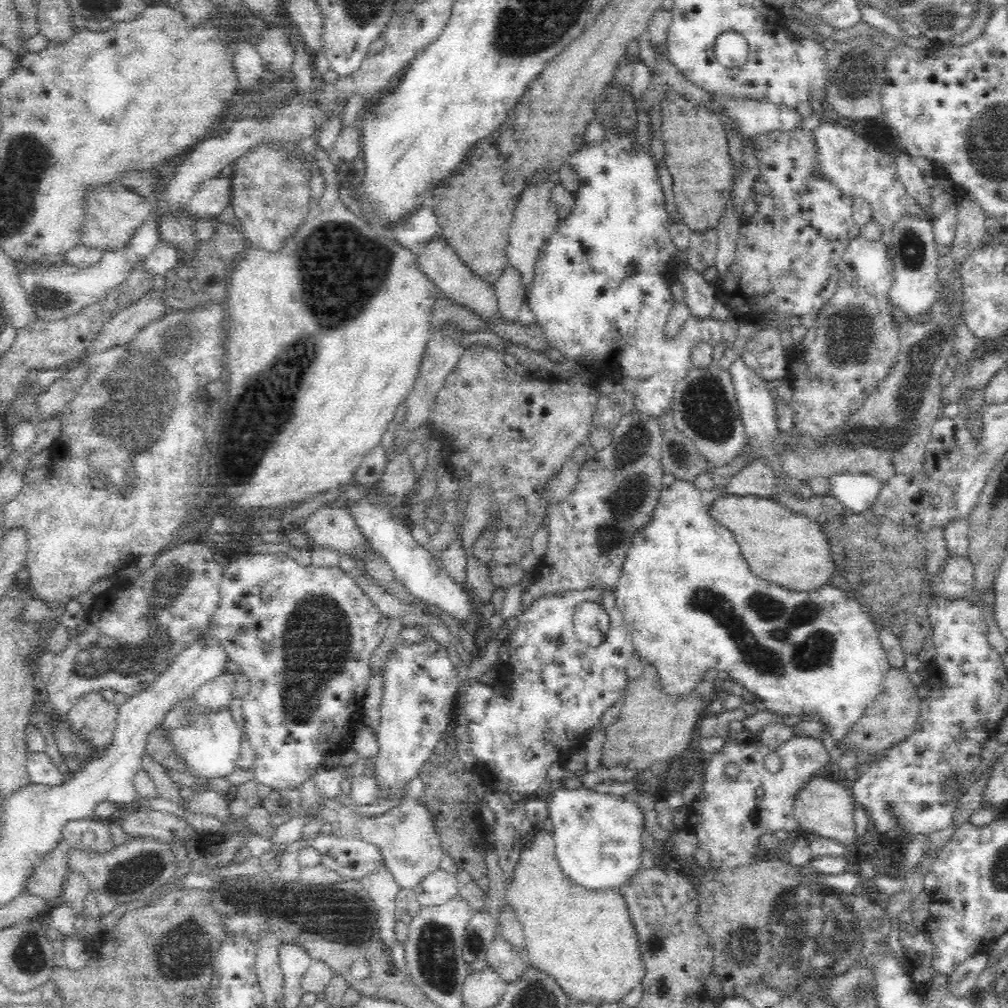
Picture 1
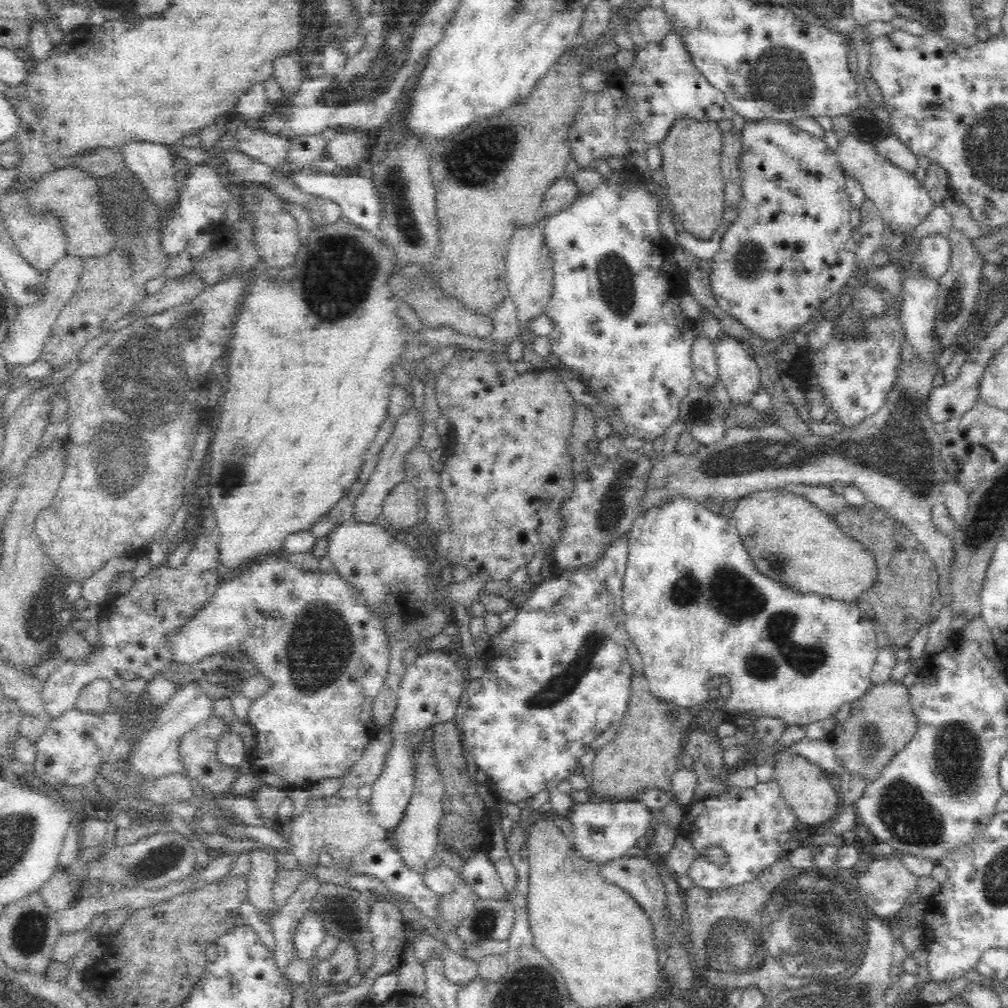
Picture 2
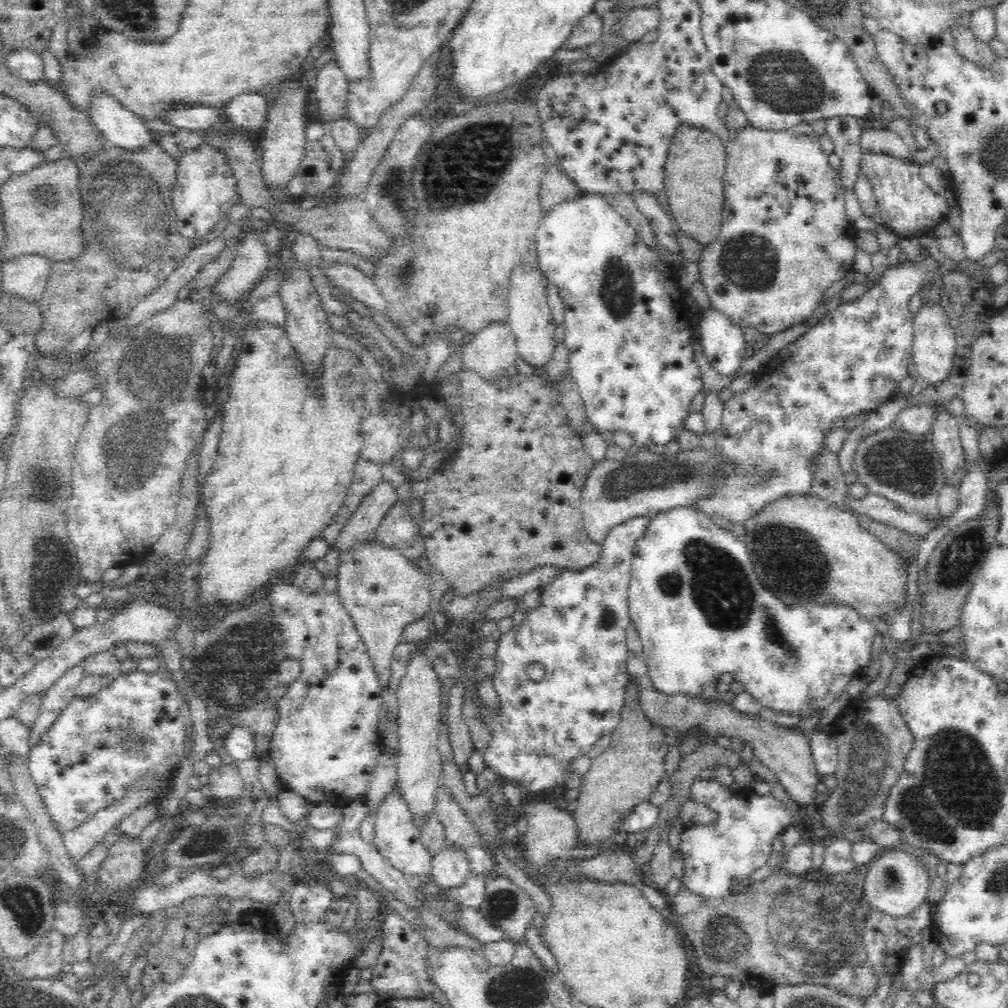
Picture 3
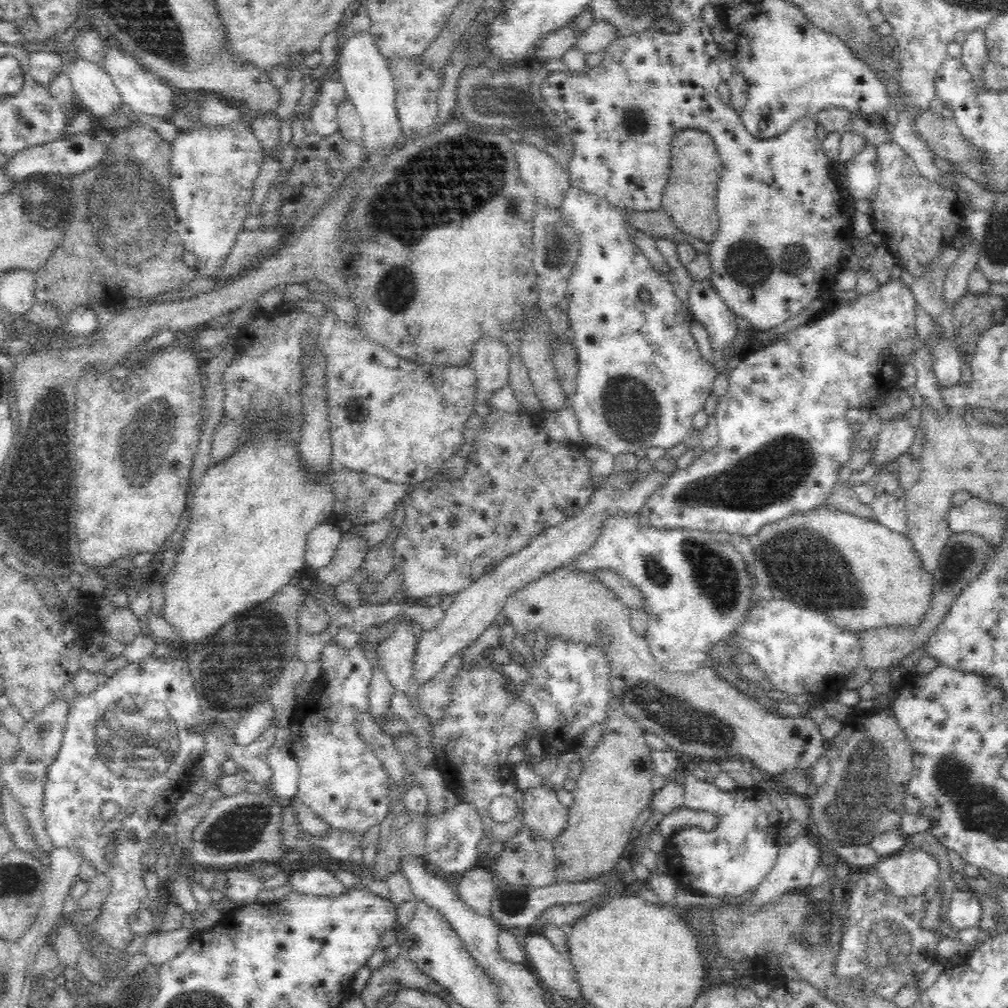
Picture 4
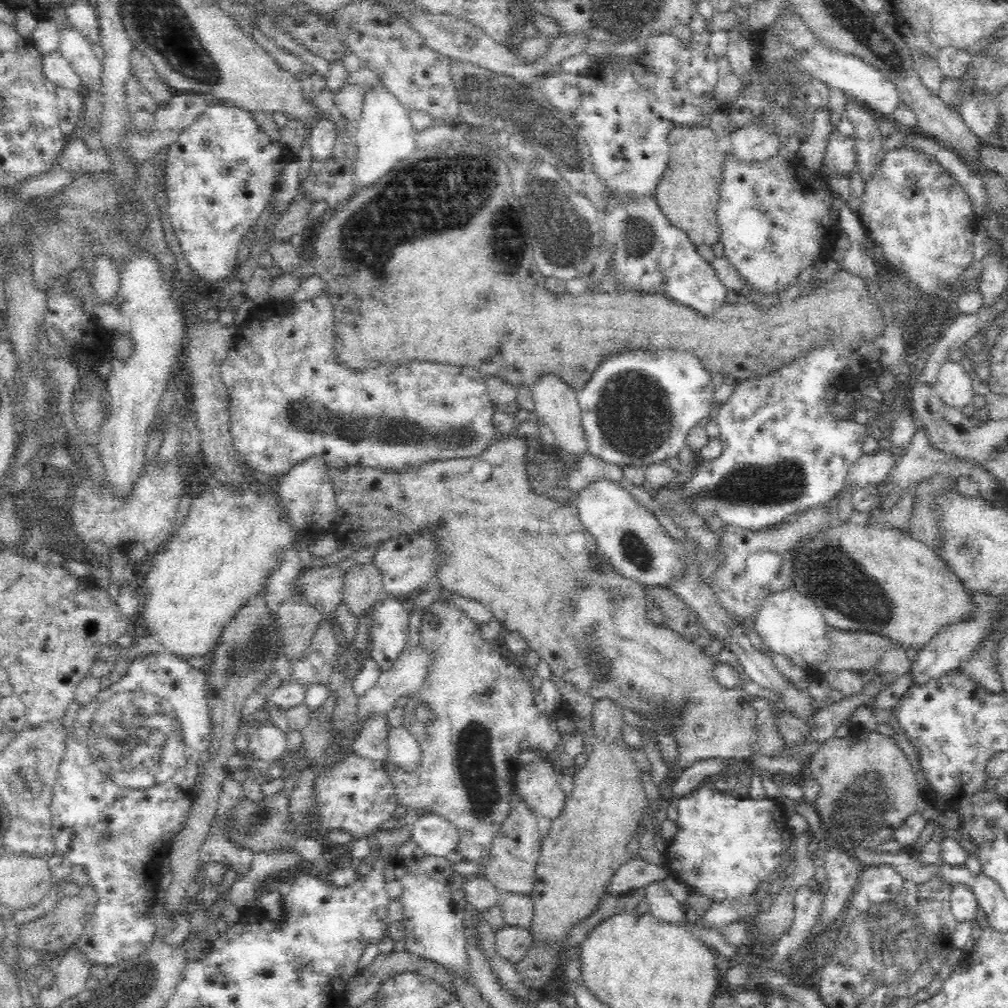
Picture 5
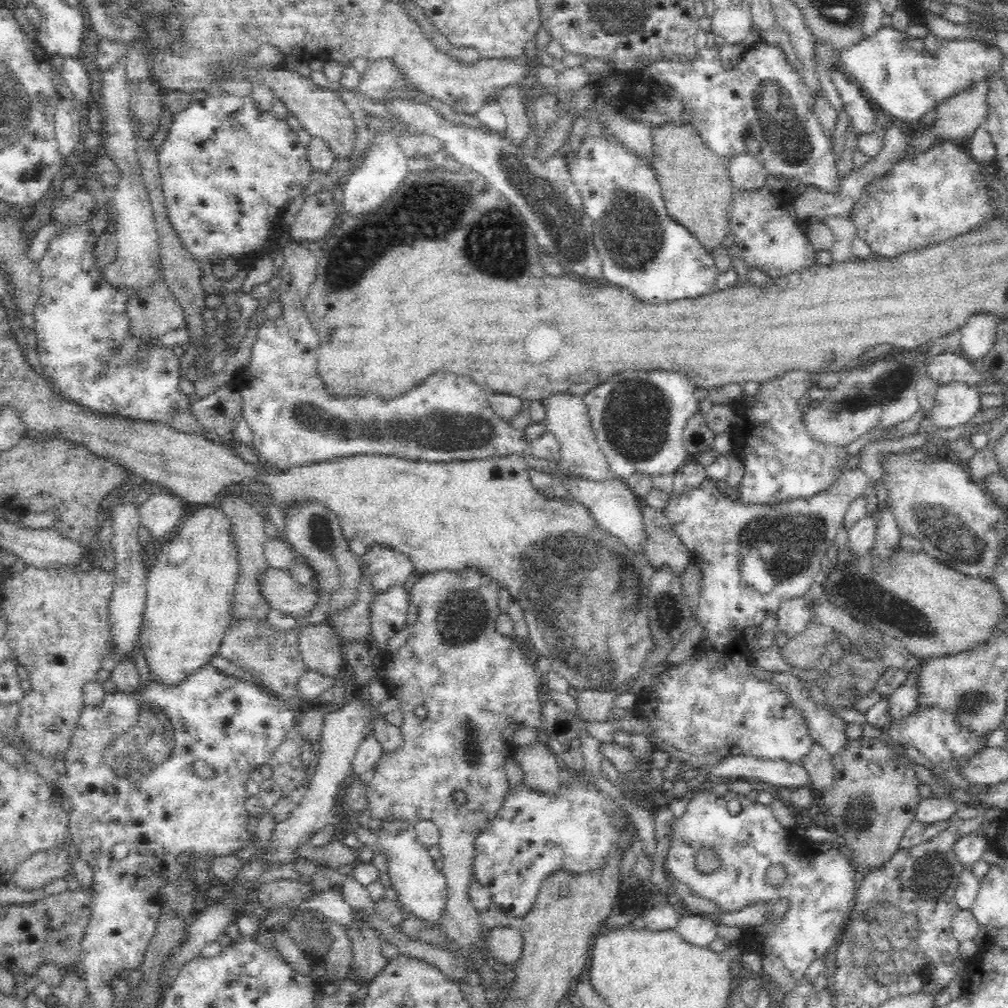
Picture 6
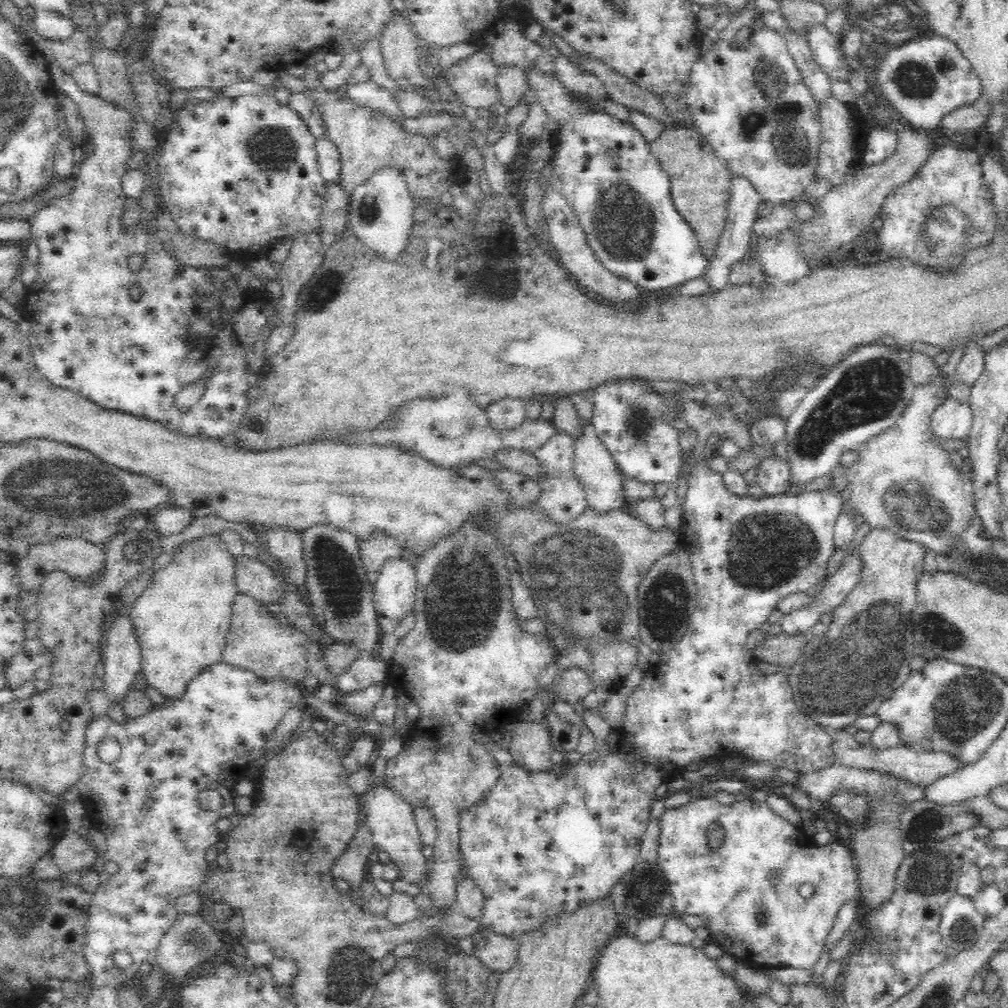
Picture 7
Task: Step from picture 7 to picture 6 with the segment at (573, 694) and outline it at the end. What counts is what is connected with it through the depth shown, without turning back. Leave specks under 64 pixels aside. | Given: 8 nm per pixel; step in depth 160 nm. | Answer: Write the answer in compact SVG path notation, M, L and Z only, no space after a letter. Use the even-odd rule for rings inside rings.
M580 691L578 698L581 715L588 722L608 722L612 718L612 712L616 708L614 698L616 691Z

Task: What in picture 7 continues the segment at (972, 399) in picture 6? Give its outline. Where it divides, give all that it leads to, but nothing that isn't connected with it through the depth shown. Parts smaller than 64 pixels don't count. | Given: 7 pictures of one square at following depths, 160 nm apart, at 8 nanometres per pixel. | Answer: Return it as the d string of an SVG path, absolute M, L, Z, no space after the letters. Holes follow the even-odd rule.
M946 394L930 412L931 431L945 439L961 439L969 435L973 420L971 404Z

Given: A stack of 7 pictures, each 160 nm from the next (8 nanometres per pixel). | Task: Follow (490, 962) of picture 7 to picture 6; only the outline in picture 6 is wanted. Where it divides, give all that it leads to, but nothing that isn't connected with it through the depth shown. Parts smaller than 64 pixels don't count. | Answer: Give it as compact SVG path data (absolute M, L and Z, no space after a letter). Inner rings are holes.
M494 926L488 931L490 951L500 963L516 964L523 954L524 936L520 929Z

